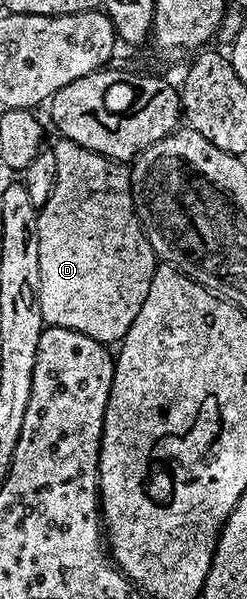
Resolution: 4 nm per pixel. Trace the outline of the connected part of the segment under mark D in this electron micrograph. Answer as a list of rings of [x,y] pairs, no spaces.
[[[60,138],[58,142],[53,147],[57,159],[56,181],[45,205],[37,211],[41,317],[46,326],[73,329],[85,333],[85,337],[93,337],[98,343],[115,345],[123,340],[127,330],[111,327],[111,319],[97,319],[95,313],[83,311],[81,293],[119,293],[119,287],[141,287],[141,259],[157,259],[157,256],[135,213],[128,168],[122,162],[107,159],[68,139]]]

